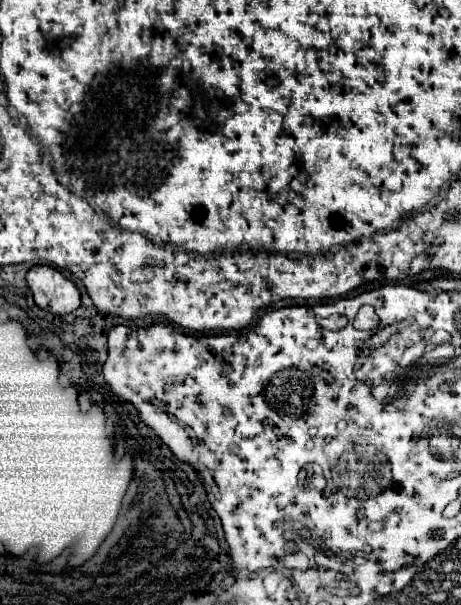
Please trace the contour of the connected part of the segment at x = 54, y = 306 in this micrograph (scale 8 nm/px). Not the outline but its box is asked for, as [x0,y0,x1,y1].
[26,266,80,314]

